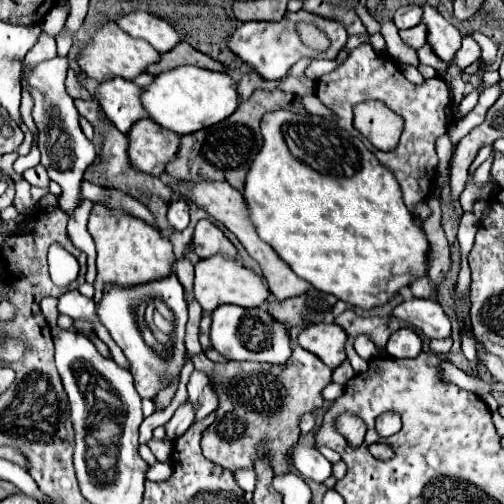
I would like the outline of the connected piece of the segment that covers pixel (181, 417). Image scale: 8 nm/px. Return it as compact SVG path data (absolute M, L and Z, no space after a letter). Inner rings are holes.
M186 401L186 403L182 403L182 405L176 409L174 417L166 423L166 437L168 437L168 439L180 437L182 433L186 433L186 431L192 427L192 423L194 423L192 403Z

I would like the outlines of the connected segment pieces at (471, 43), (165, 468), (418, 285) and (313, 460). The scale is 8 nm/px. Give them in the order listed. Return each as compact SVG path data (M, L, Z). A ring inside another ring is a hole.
M466 35L464 41L462 41L462 47L460 51L456 53L454 57L454 63L452 65L458 65L462 69L466 69L470 63L474 63L476 59L480 59L480 45L474 41L472 35Z
M156 463L154 467L148 469L148 479L150 481L164 481L172 475L172 465L170 463Z
M422 277L422 279L412 281L410 291L412 291L412 295L418 297L418 299L430 299L430 297L432 297L432 285L430 285L430 279L428 279L428 277Z
M296 445L296 449L292 451L292 463L300 475L310 477L318 483L326 481L332 473L332 463L316 447Z

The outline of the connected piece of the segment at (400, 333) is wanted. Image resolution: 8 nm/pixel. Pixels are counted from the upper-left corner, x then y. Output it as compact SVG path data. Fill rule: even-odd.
M398 329L390 335L386 351L390 353L390 357L394 359L404 359L404 357L418 357L422 351L422 341L420 337L410 329Z

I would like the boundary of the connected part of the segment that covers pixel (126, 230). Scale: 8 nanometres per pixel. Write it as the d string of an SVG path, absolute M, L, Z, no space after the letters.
M94 203L88 217L88 231L92 233L98 251L98 259L96 259L98 277L94 281L96 303L100 301L106 283L132 287L154 279L162 279L172 273L172 261L174 261L172 243L168 241L168 237L164 237L156 227L148 225L146 221L128 215L124 211L112 209L104 203Z

